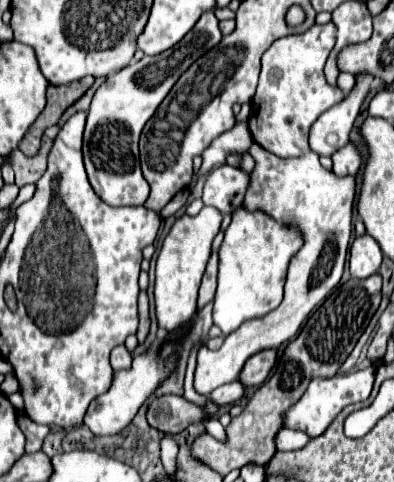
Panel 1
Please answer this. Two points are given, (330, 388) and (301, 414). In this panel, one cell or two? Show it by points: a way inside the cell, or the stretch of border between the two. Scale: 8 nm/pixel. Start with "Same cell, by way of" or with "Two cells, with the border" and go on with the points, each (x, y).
Same cell, by way of (314, 403)

